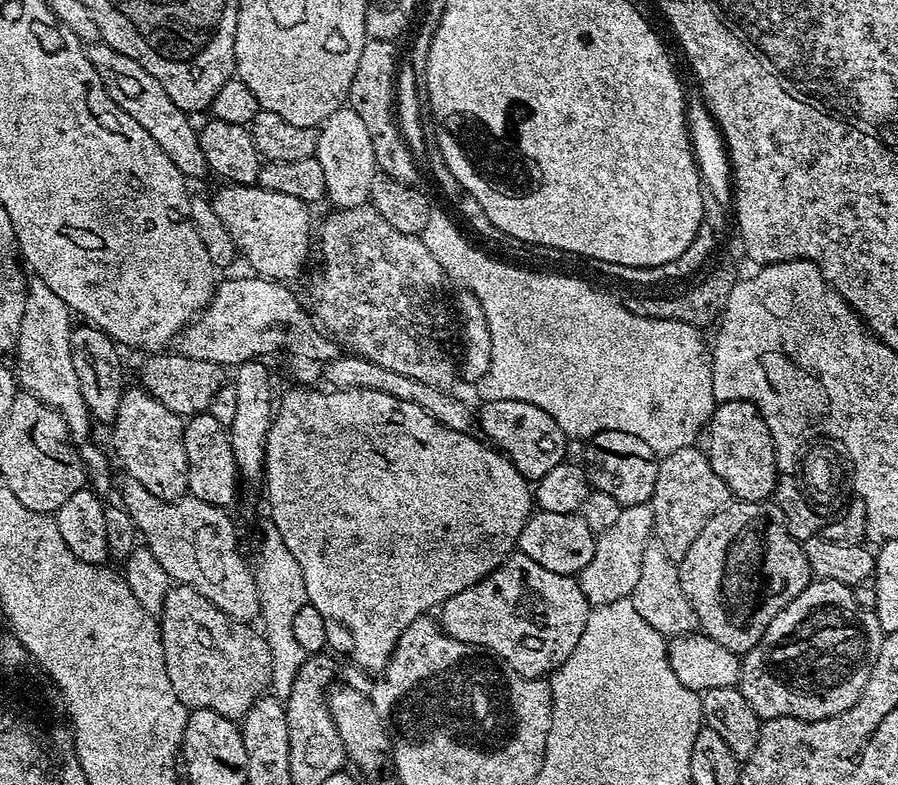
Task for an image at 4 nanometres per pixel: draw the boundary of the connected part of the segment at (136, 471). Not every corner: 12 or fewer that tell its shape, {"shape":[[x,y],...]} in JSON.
{"shape":[[139,386],[110,426],[127,479],[188,495],[185,421]]}

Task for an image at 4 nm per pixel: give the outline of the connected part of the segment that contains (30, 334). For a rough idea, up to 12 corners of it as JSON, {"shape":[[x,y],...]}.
{"shape":[[29,279],[14,375],[64,419],[87,483],[104,498],[113,461],[88,441],[66,302]]}

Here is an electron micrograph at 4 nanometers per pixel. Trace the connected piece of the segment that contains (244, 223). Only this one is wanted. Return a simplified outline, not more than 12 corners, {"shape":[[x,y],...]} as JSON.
{"shape":[[225,183],[210,199],[251,271],[292,282],[314,224],[291,194]]}

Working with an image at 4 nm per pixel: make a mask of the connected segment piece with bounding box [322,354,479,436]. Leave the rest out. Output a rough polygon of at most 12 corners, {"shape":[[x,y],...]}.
{"shape":[[355,354],[325,363],[329,387],[380,390],[450,430],[476,436],[477,413],[447,389]]}

